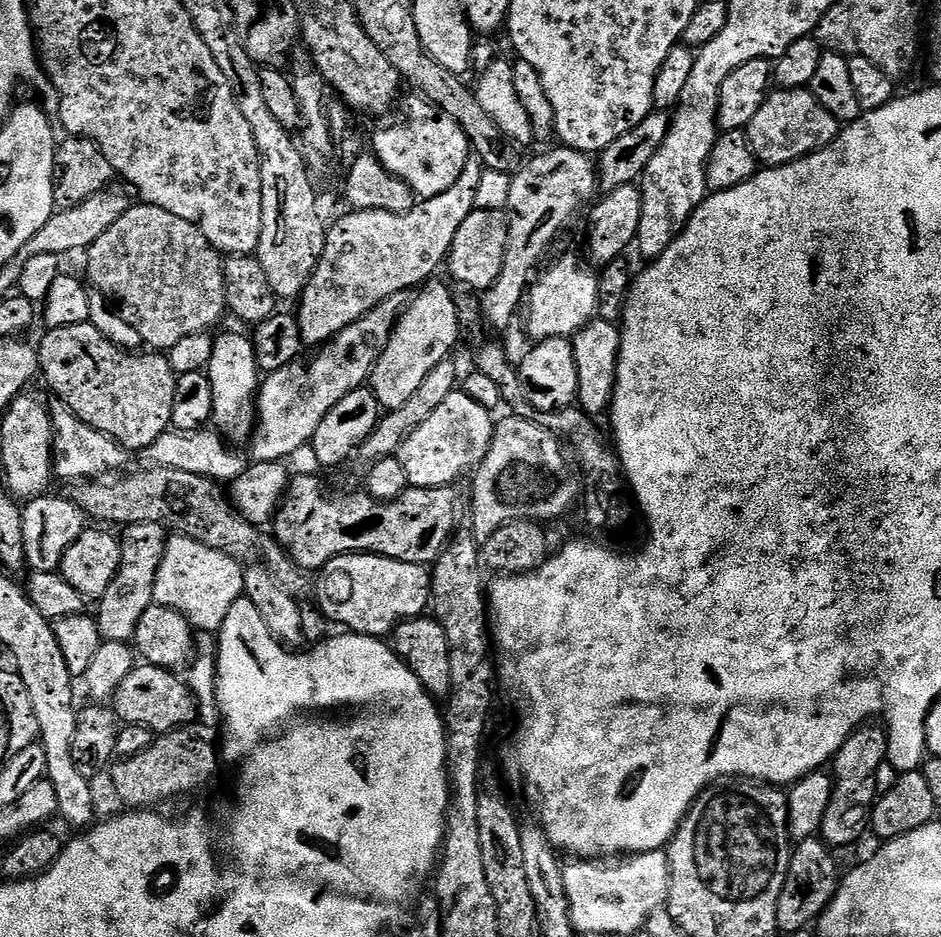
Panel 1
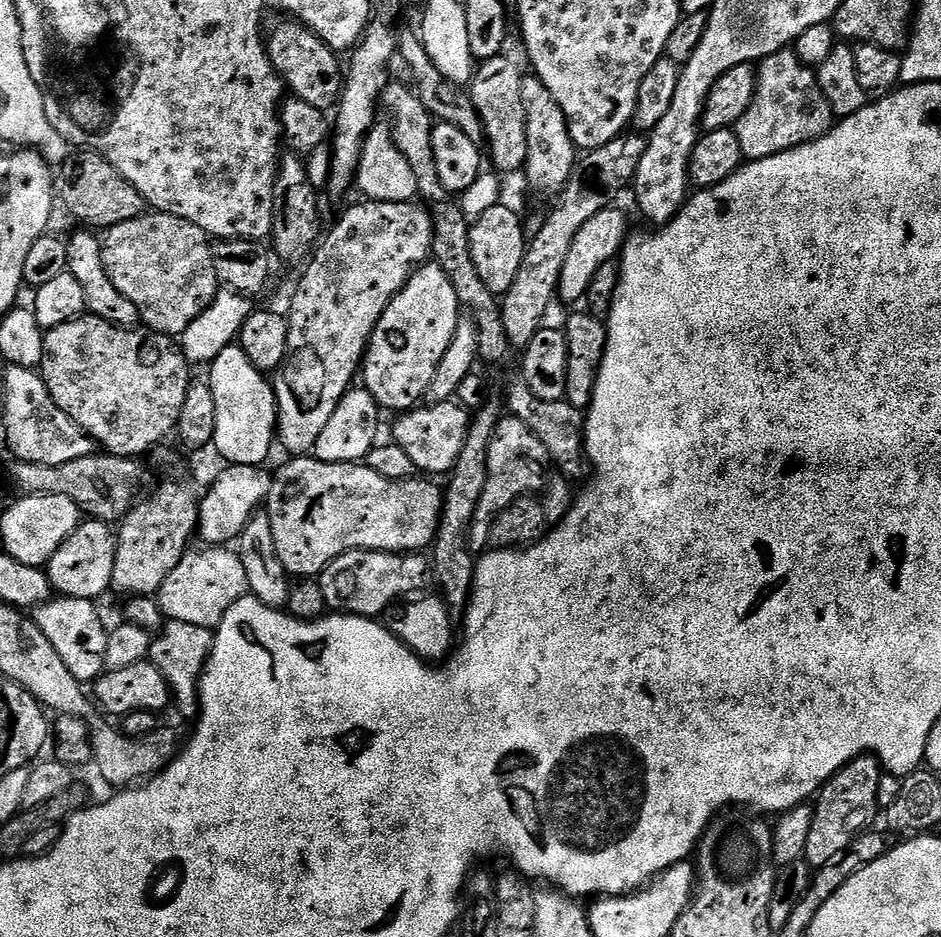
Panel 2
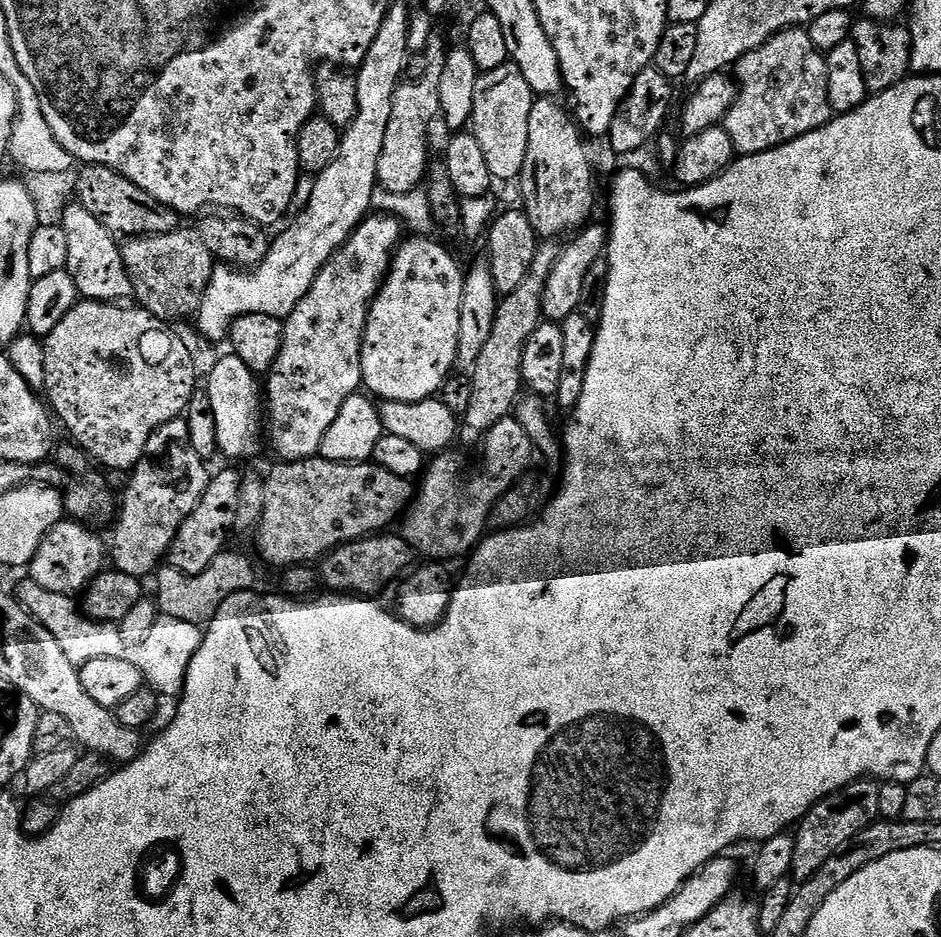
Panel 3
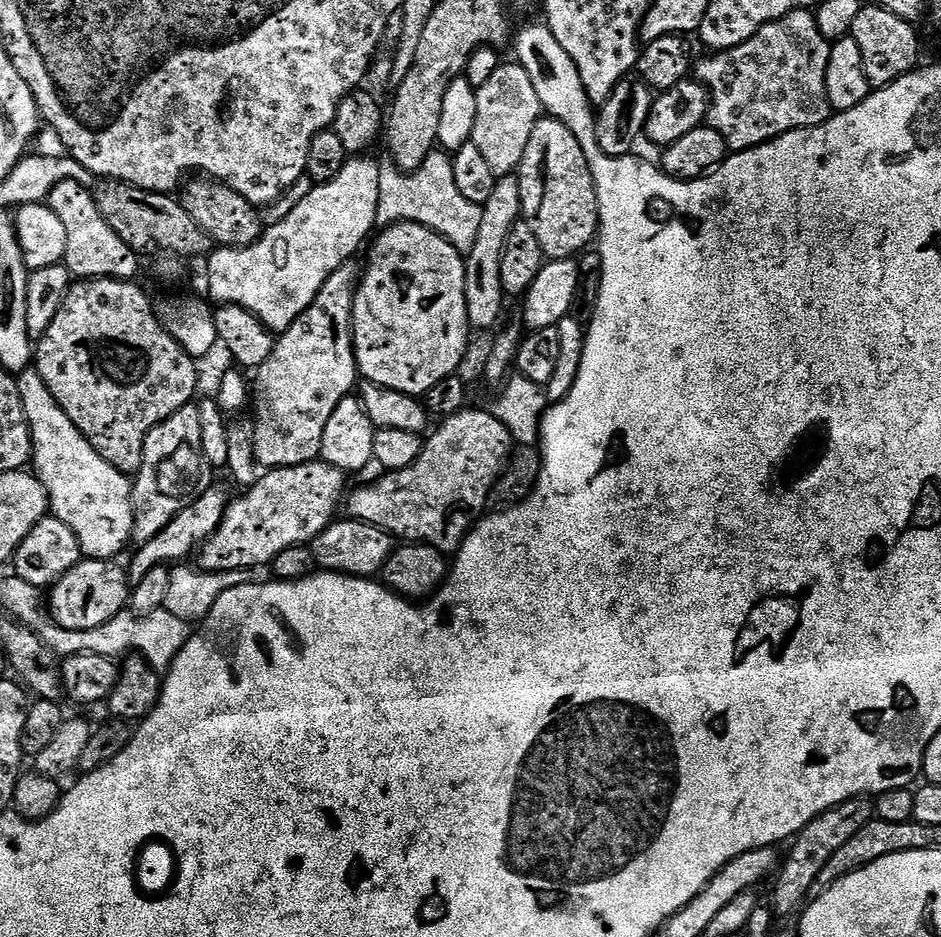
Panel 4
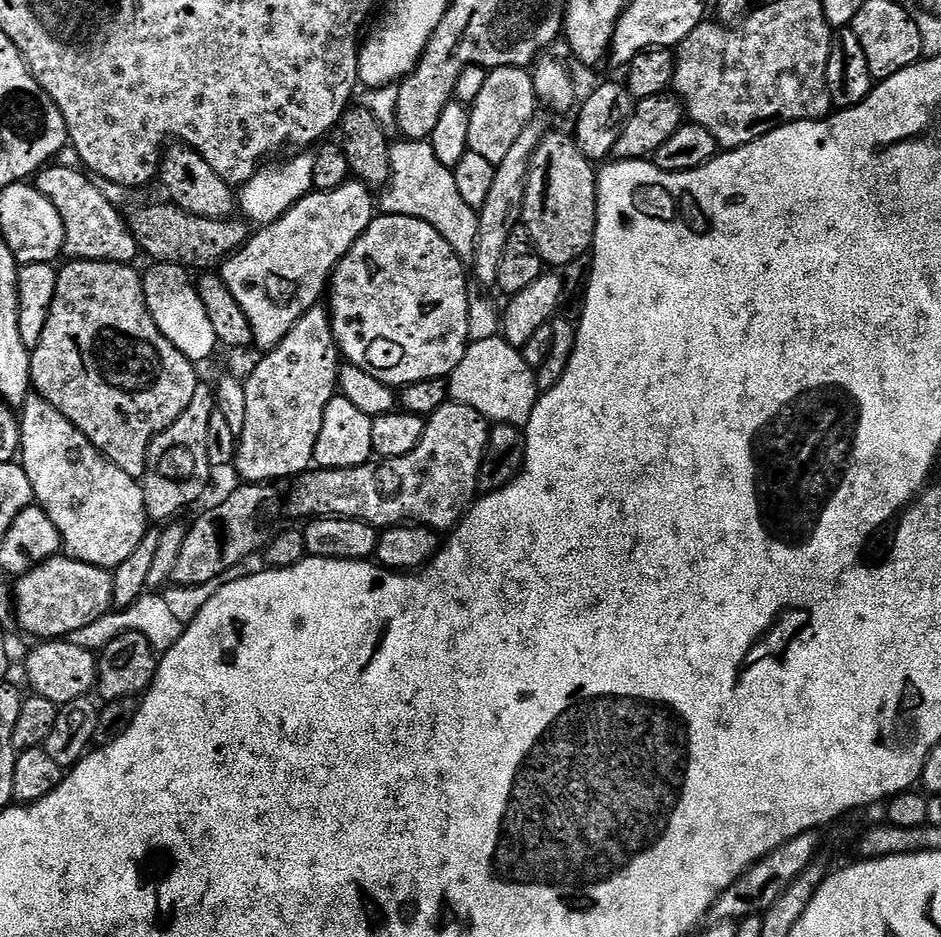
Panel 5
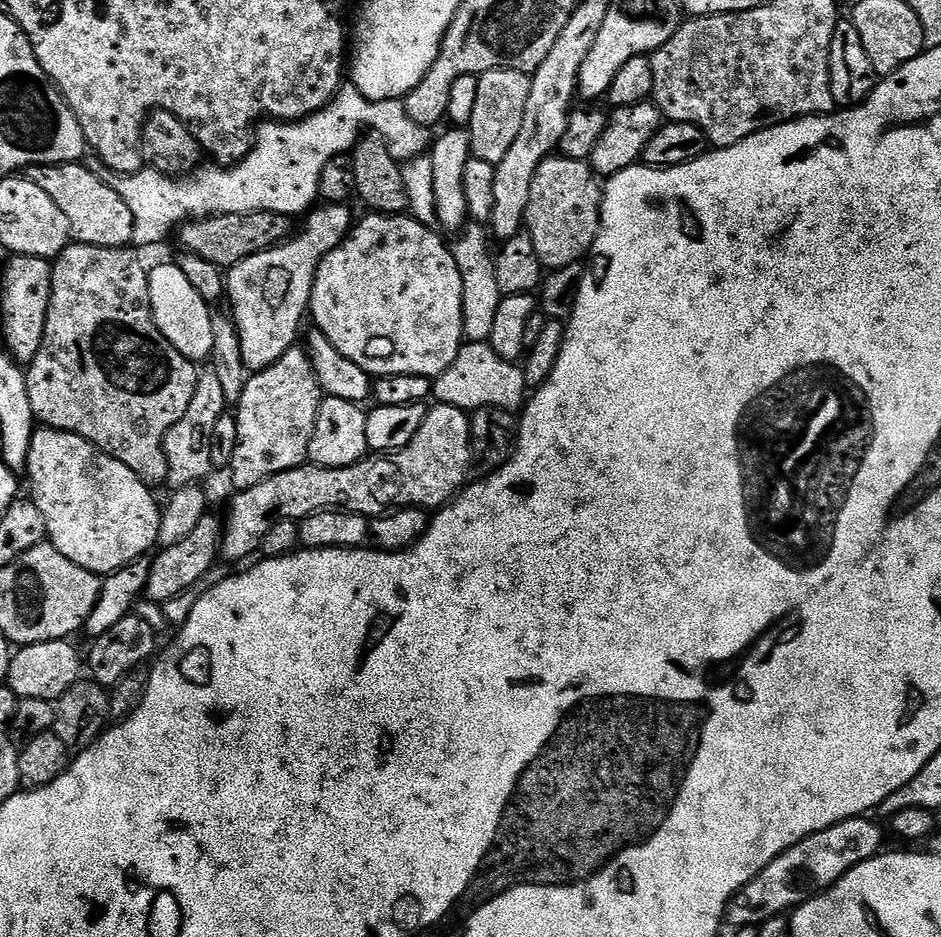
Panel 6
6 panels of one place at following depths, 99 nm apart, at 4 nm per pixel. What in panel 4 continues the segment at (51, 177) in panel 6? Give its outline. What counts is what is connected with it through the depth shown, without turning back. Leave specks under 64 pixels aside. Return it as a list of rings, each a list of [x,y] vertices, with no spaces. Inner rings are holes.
[[[60,181],[50,190],[46,199],[47,206],[58,214],[62,227],[66,229],[66,254],[63,265],[73,277],[81,280],[131,280],[135,281],[136,271],[140,268],[141,257],[102,218],[96,205],[91,187],[80,185],[77,181]]]

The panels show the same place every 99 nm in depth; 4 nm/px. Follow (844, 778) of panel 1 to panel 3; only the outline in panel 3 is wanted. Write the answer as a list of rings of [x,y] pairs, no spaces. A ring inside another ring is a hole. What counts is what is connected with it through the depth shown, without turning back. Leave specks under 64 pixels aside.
[[[865,778],[855,784],[848,785],[842,792],[830,796],[826,800],[815,804],[811,812],[800,821],[795,829],[796,845],[794,846],[794,862],[791,875],[797,876],[797,881],[803,882],[814,878],[832,856],[843,852],[857,836],[872,824],[880,820],[878,810],[878,794],[880,784]]]

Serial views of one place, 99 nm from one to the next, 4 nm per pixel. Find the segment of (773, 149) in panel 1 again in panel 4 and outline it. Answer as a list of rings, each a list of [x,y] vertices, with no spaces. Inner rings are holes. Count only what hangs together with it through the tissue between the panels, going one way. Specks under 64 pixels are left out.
[[[803,8],[802,10],[794,10],[774,22],[762,26],[762,30],[758,30],[754,34],[754,38],[742,42],[737,48],[730,48],[727,52],[712,52],[708,54],[708,57],[701,64],[699,61],[694,68],[695,79],[699,80],[707,88],[710,97],[707,123],[714,130],[718,130],[718,134],[722,134],[722,138],[728,143],[732,152],[745,152],[747,148],[756,148],[759,144],[767,144],[768,141],[775,140],[777,136],[787,132],[793,132],[799,128],[817,128],[818,125],[824,124],[832,119],[834,115],[830,102],[826,98],[826,62],[830,62],[831,49],[830,41],[824,37],[822,30],[818,30],[815,11]]]

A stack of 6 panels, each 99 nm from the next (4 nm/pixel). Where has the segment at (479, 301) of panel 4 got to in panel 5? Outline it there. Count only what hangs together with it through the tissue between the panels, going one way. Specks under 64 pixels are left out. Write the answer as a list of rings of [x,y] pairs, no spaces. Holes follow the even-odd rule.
[[[540,118],[531,120],[526,126],[526,130],[522,130],[522,134],[518,134],[518,142],[514,142],[514,146],[507,152],[506,158],[502,158],[502,162],[496,165],[494,183],[492,183],[490,195],[486,197],[486,206],[482,206],[478,210],[478,242],[475,244],[475,258],[472,261],[472,267],[474,267],[472,276],[475,281],[477,279],[482,285],[489,286],[489,288],[496,285],[498,265],[502,260],[507,239],[523,221],[528,167],[534,150],[540,145],[546,134],[546,127],[544,128],[542,120]]]

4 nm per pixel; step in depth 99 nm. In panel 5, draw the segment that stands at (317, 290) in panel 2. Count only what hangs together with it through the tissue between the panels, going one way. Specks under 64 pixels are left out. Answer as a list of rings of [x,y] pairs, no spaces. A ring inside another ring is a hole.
[[[327,307],[311,308],[278,342],[278,346],[259,357],[256,369],[244,380],[246,390],[246,426],[242,426],[242,434],[236,446],[236,463],[234,472],[245,484],[271,485],[271,480],[291,481],[304,475],[314,464],[314,446],[318,442],[318,433],[322,431],[322,414],[326,414],[326,406],[337,395],[342,357],[336,346],[332,333],[332,322]]]

